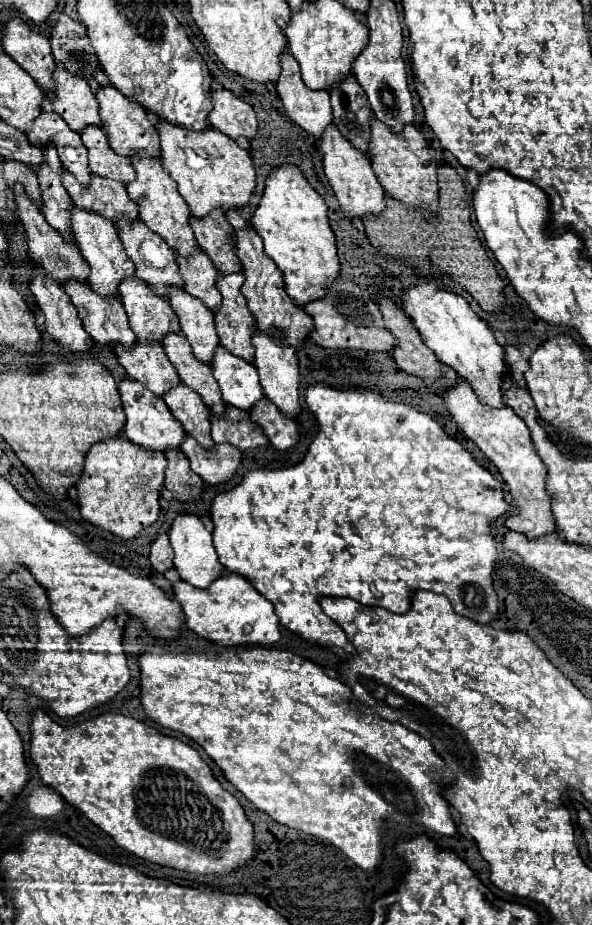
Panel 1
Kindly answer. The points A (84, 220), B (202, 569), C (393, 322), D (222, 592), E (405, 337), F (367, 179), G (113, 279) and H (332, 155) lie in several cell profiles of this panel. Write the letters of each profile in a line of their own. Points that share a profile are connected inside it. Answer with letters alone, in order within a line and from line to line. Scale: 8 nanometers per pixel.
A G
B
C E
D
F H

